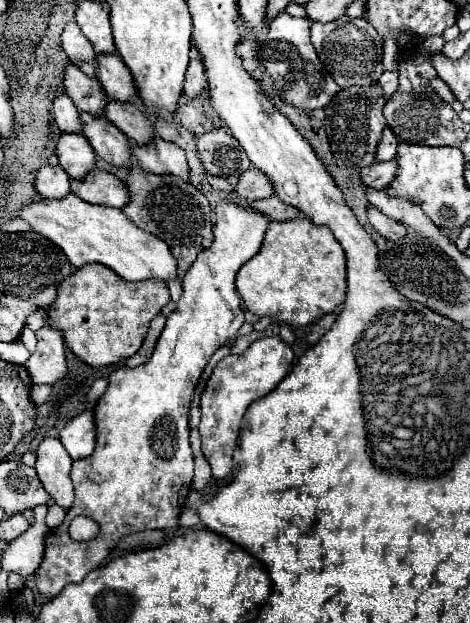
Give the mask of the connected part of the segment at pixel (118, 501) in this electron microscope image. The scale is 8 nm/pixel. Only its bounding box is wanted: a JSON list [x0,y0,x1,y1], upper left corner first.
[35,200,269,598]

